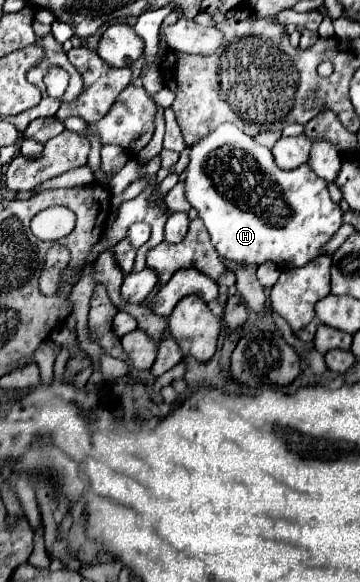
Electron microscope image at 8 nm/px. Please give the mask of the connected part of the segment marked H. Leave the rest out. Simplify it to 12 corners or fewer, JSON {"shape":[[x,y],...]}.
{"shape":[[222,124],[186,200],[222,260],[304,266],[342,226],[306,164]]}

